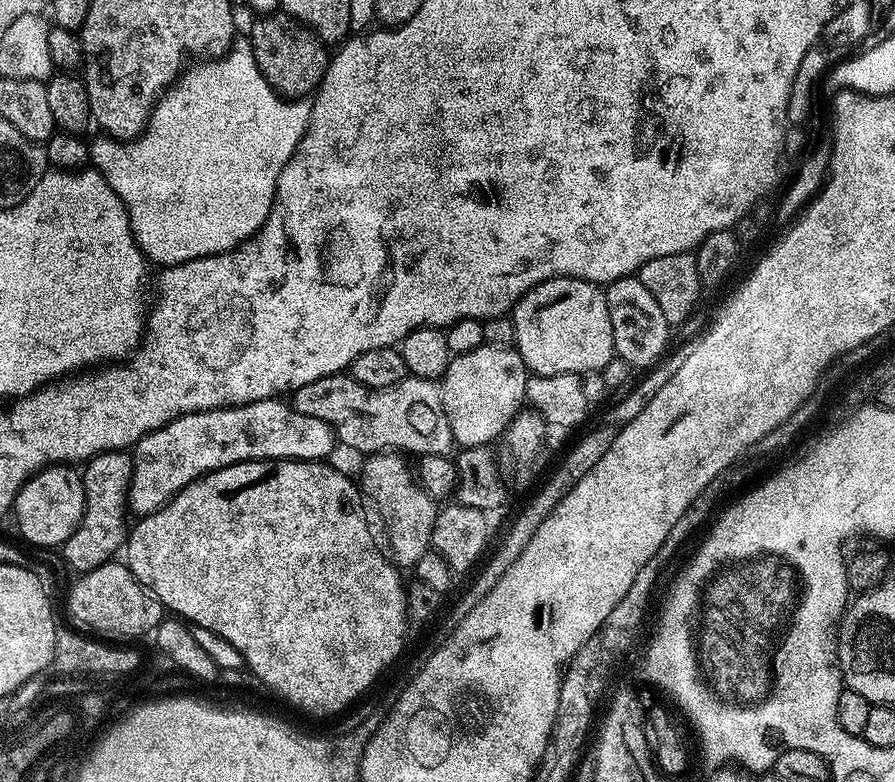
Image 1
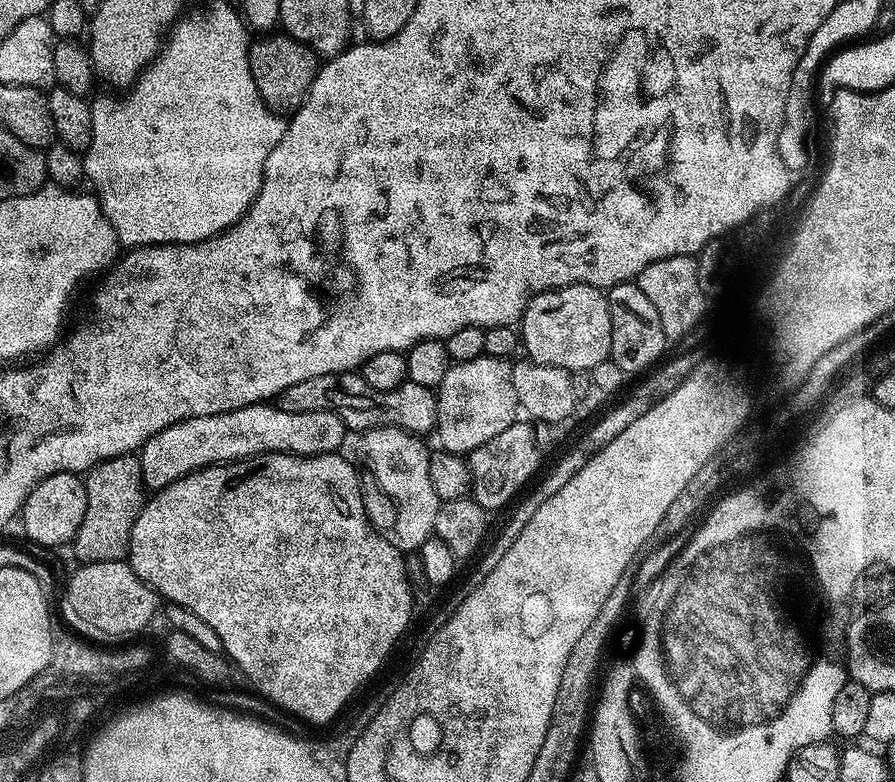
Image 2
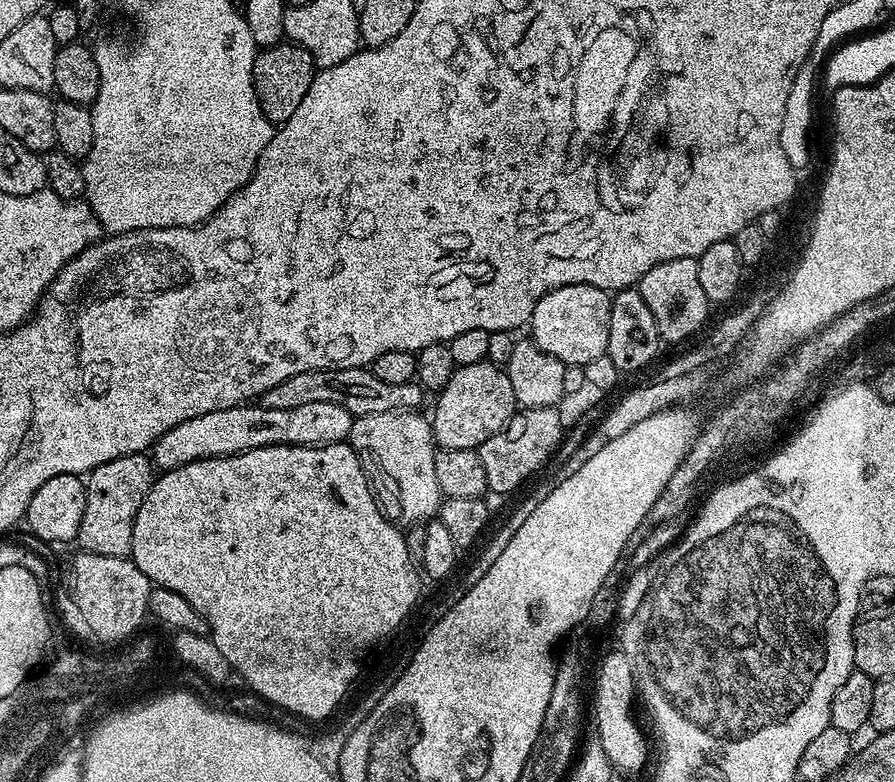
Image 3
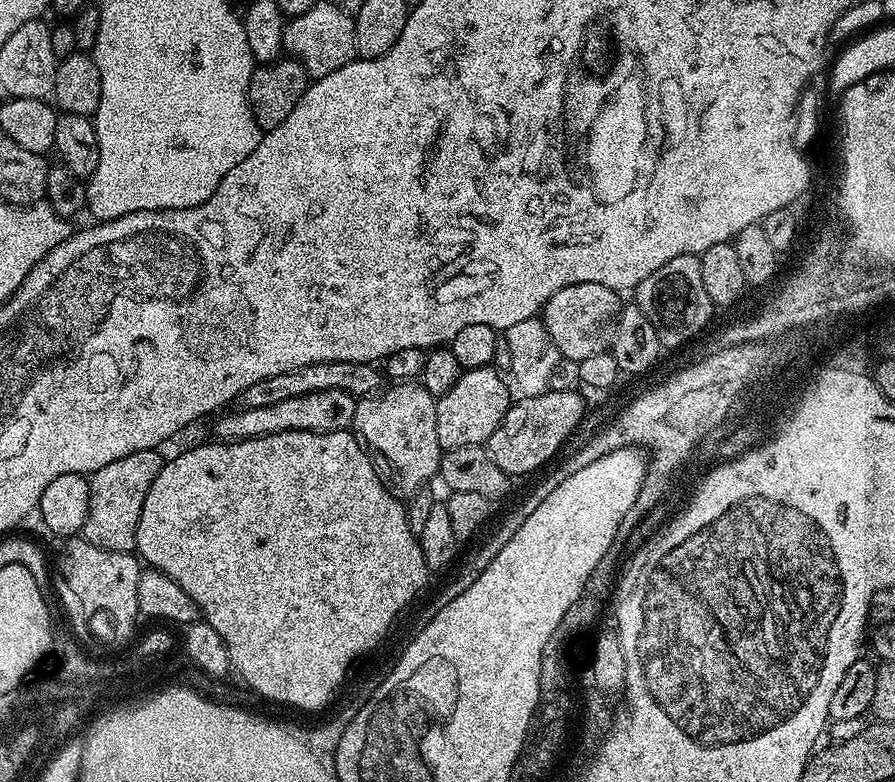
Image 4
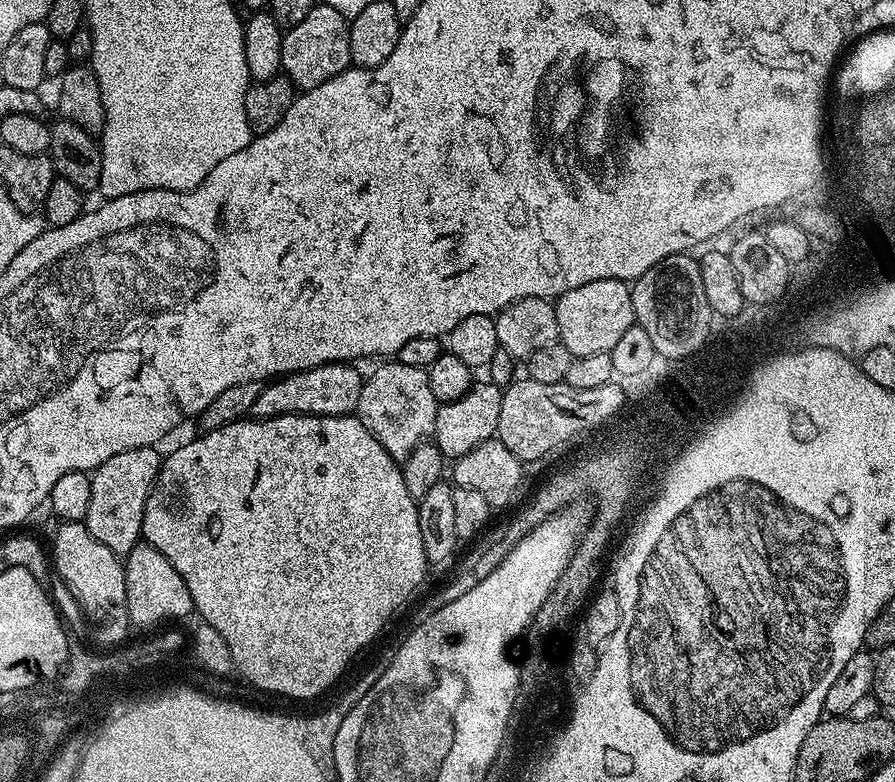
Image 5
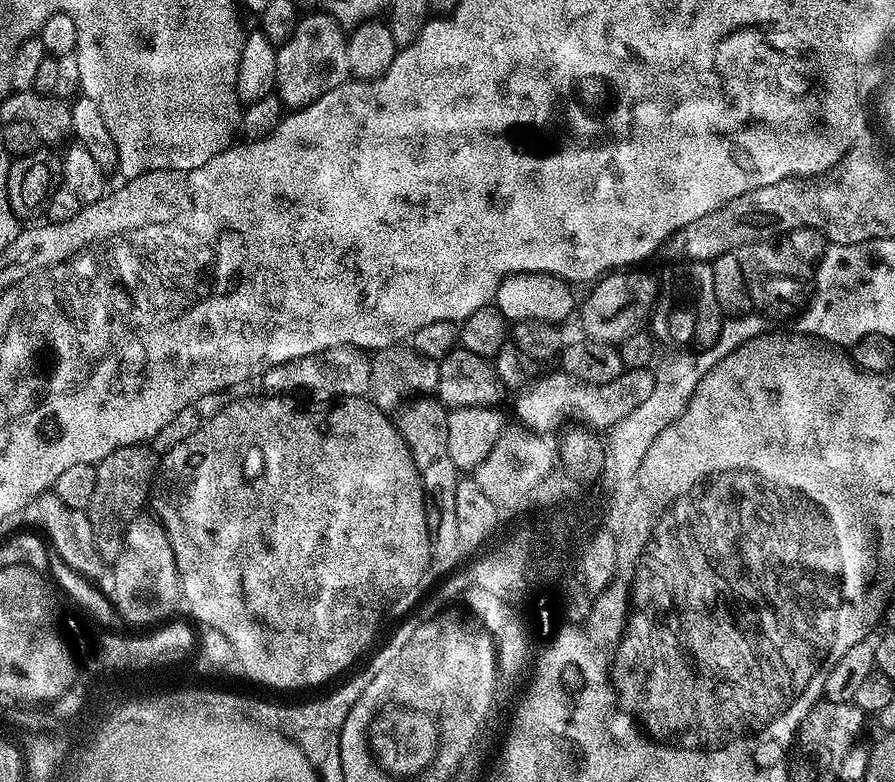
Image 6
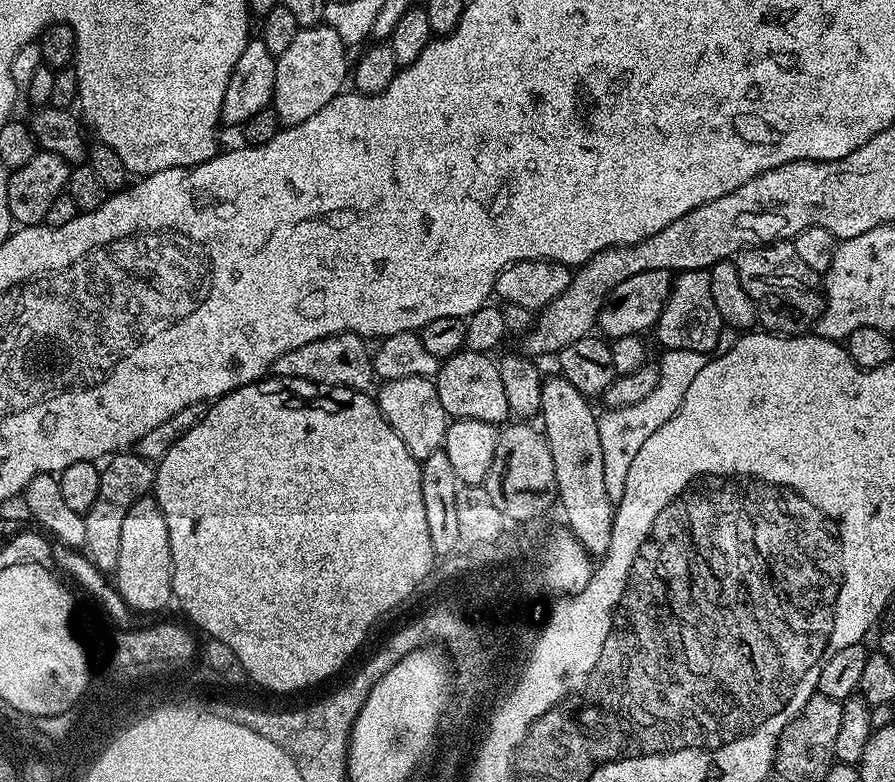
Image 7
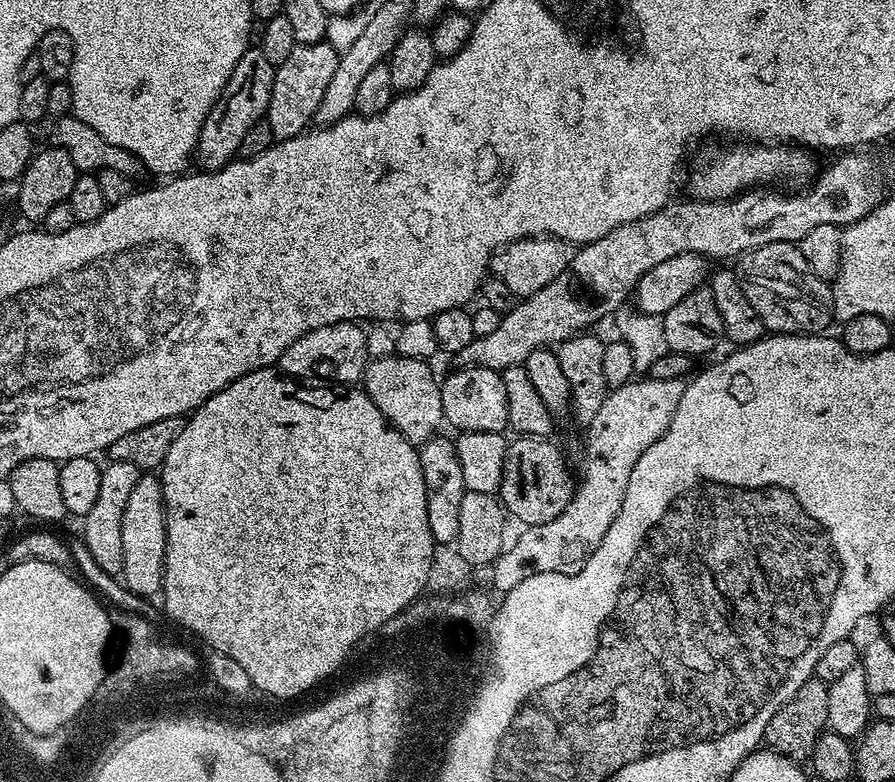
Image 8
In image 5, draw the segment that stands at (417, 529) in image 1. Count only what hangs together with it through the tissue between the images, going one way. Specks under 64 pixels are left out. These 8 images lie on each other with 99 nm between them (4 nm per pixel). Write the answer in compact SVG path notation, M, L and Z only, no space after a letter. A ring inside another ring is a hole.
M397 360L379 364L382 365L365 379L356 412L392 458L404 460L435 433L440 404L430 388L427 369L406 366Z

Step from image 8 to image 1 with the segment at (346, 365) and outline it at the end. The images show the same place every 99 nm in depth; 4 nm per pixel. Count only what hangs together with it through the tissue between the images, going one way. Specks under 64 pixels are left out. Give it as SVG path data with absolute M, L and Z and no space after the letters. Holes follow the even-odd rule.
M273 398L271 400L259 400L253 404L243 404L237 408L215 408L209 412L185 412L183 416L172 420L168 424L164 424L158 430L154 430L150 434L146 434L134 446L134 451L131 453L132 457L132 481L128 487L128 506L129 509L137 517L149 516L151 512L157 512L158 509L167 504L176 493L185 488L187 484L192 484L199 478L199 476L206 475L207 472L217 472L219 468L225 468L231 464L237 464L243 460L319 460L321 462L329 459L328 455L332 452L332 447L337 447L338 441L335 432L326 422L322 422L318 418L310 418L310 414L302 414L297 412L292 407L291 403L285 402L280 398Z

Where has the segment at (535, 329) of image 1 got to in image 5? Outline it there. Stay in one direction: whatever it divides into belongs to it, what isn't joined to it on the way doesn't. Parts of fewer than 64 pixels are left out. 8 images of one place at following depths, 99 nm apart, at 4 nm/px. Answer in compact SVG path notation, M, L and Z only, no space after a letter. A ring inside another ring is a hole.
M622 280L586 282L586 286L578 286L559 296L554 307L558 318L558 330L560 331L559 341L569 350L573 358L611 352L614 346L618 346L618 338L622 338L622 334L626 334L626 330L630 330L636 324L636 315L632 305L632 289Z

